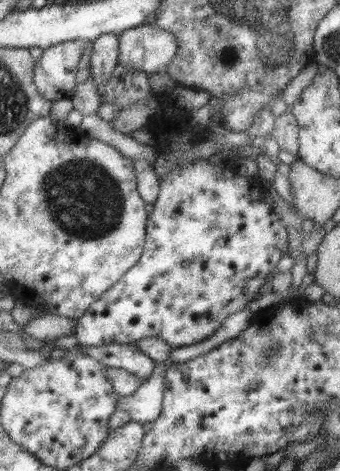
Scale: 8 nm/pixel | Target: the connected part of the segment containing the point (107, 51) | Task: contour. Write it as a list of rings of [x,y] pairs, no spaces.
[[[104,33],[98,35],[93,41],[90,54],[90,79],[95,86],[103,84],[111,72],[118,65],[118,35]]]

